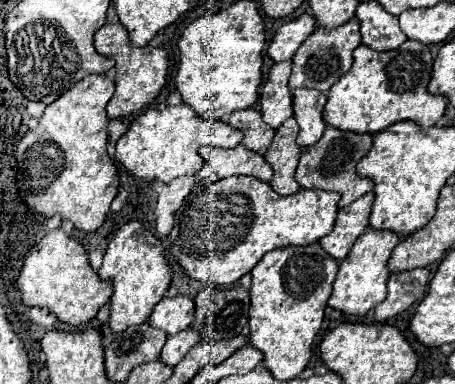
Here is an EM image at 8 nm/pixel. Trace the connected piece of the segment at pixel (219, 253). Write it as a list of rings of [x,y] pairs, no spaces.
[[[230,176],[208,188],[194,186],[188,200],[184,200],[180,210],[174,214],[174,226],[168,234],[168,256],[190,280],[200,280],[216,288],[228,288],[248,274],[266,252],[286,246],[308,246],[330,234],[338,214],[338,200],[338,192],[326,190],[298,190],[292,196],[276,196],[270,184],[254,180],[252,176]]]

